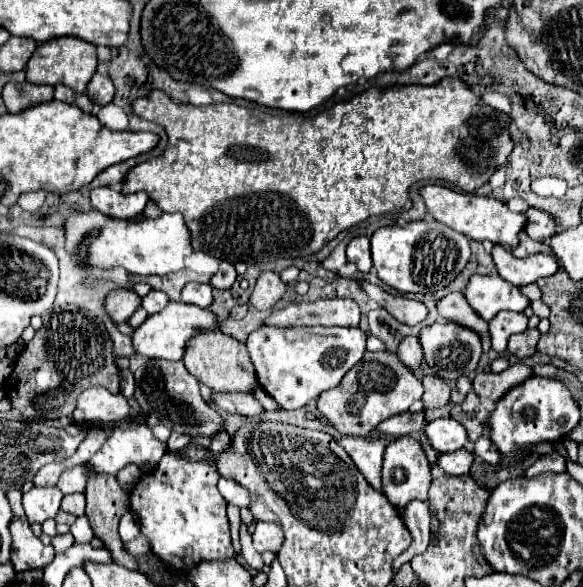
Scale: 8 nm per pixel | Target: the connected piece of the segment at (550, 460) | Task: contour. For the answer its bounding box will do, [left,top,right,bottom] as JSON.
[524,452,566,478]

